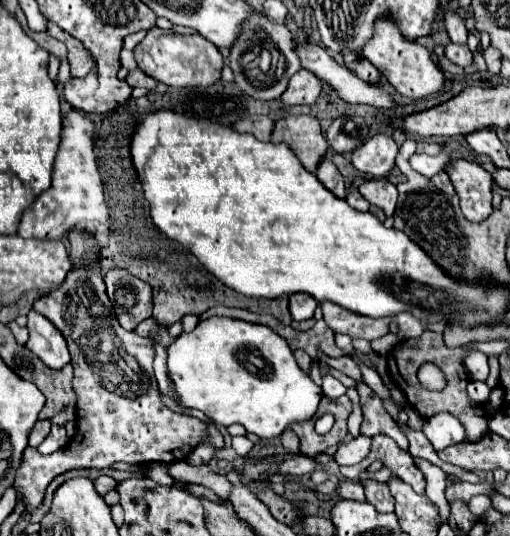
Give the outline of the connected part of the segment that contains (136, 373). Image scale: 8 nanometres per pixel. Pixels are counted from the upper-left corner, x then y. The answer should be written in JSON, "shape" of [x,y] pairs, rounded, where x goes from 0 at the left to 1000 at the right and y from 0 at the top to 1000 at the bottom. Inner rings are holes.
{"shape":[[[141,427],[133,438],[137,450],[137,487],[141,487],[141,502],[133,506],[125,528],[110,539],[98,543],[90,554],[78,554],[67,565],[67,580],[82,584],[90,595],[98,595],[118,621],[125,625],[129,640],[137,644],[137,662],[141,662],[141,681],[145,681],[145,729],[153,737],[153,756],[149,763],[157,771],[149,771],[149,785],[153,785],[153,804],[149,815],[137,819],[137,826],[118,838],[114,845],[98,845],[98,849],[82,849],[75,838],[55,834],[47,841],[43,853],[43,868],[39,879],[31,886],[31,924],[35,935],[43,935],[51,946],[75,946],[86,931],[86,916],[94,909],[94,901],[145,871],[188,871],[188,875],[212,875],[220,864],[298,864],[298,860],[314,860],[314,864],[329,864],[329,860],[353,860],[361,853],[373,849],[373,841],[396,823],[404,797],[412,804],[412,826],[420,834],[435,834],[435,812],[427,808],[427,800],[412,789],[400,793],[392,782],[373,778],[373,774],[357,774],[345,771],[337,763],[329,763],[318,748],[318,737],[310,729],[306,707],[302,707],[302,688],[298,688],[298,674],[302,674],[302,636],[290,629],[275,629],[263,618],[247,618],[243,610],[235,610],[235,603],[227,599],[224,588],[224,573],[208,550],[208,532],[200,521],[200,494],[196,494],[196,457],[188,450],[188,442],[169,431],[169,427]],[[235,703],[243,711],[286,711],[286,778],[278,782],[278,756],[282,756],[282,722],[271,722],[275,737],[271,737],[271,752],[267,752],[267,722],[263,718],[235,718]]]}

